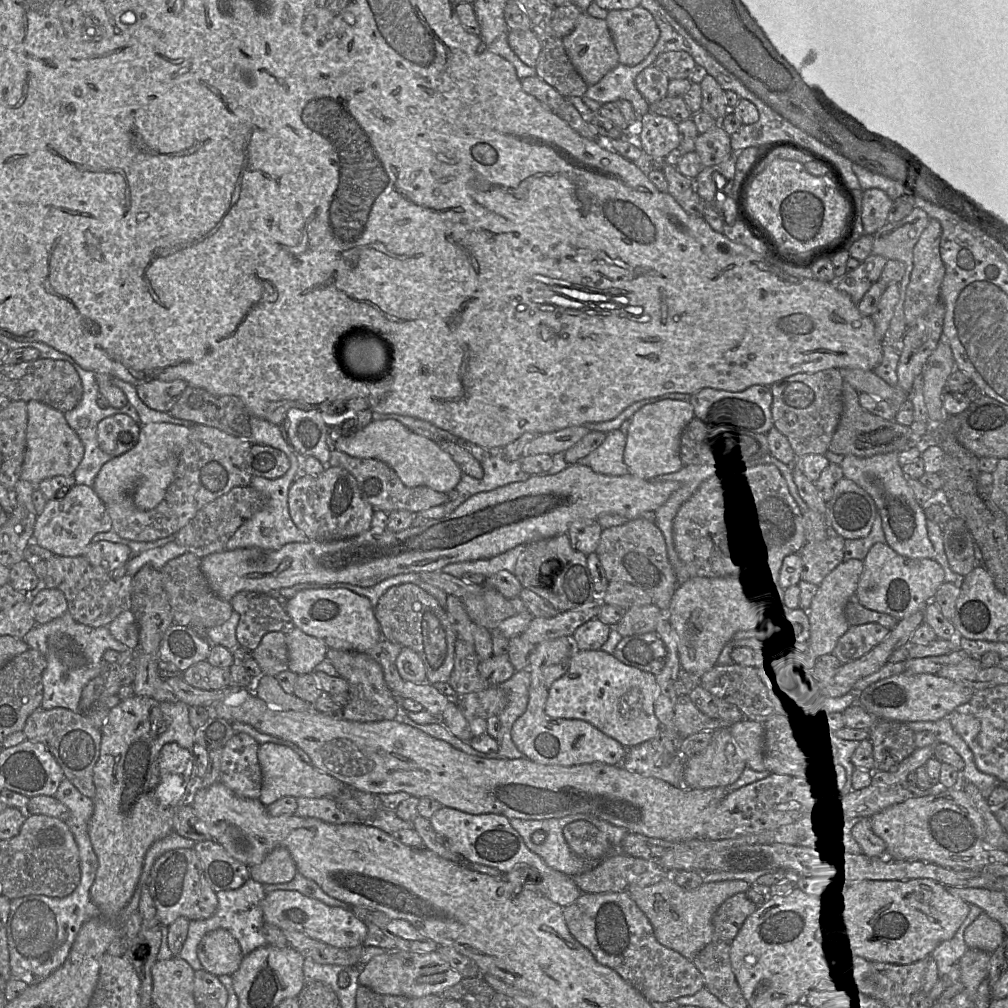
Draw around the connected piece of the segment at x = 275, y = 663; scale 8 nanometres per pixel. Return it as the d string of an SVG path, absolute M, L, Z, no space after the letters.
M269 632L253 651L253 658L258 662L263 675L276 677L279 673L289 670L286 634Z

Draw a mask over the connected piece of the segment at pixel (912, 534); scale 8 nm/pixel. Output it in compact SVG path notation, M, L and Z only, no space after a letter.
M899 452L877 454L866 458L846 455L840 465L844 478L855 482L873 498L882 520L886 543L902 556L934 559L935 550L928 536L925 509L914 497L908 478L899 462Z

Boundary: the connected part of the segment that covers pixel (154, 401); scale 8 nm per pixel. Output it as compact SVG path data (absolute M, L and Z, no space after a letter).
M152 379L138 384L136 390L140 399L148 407L169 412L187 386L187 383L181 379L172 381Z

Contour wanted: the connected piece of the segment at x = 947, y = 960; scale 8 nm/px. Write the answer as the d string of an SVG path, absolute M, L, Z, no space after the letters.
M970 905L969 914L954 937L940 943L931 953L937 963L940 977L946 974L952 966L958 964L963 955L969 950L964 939L965 929L982 913L980 907Z

